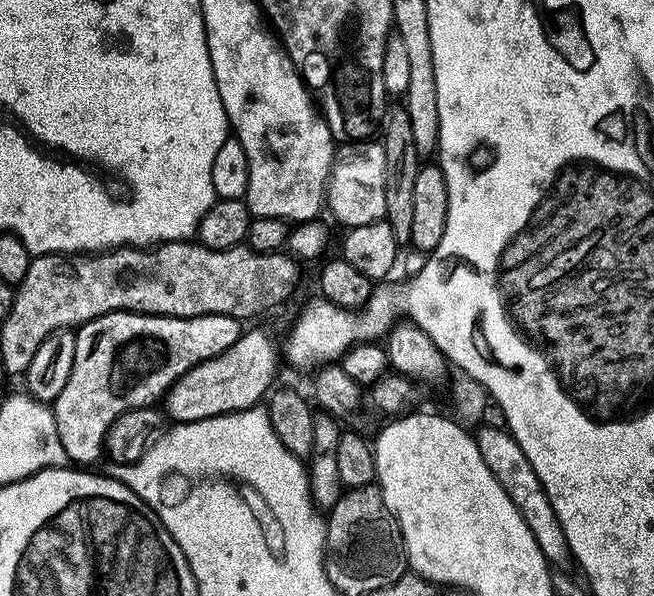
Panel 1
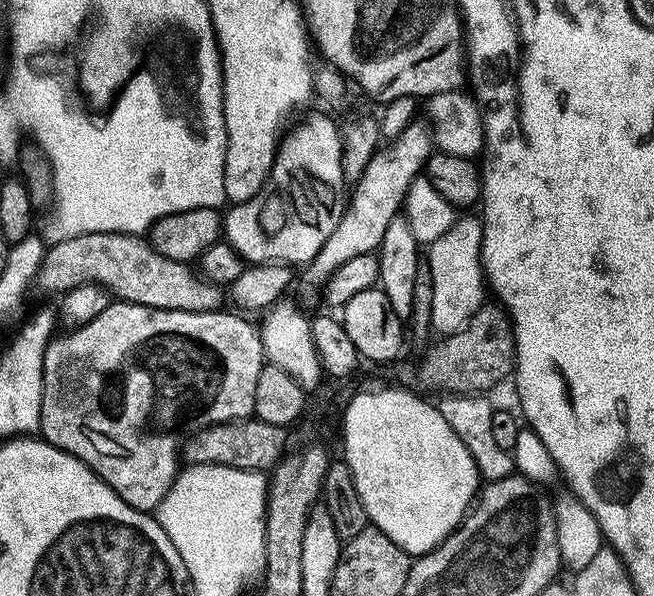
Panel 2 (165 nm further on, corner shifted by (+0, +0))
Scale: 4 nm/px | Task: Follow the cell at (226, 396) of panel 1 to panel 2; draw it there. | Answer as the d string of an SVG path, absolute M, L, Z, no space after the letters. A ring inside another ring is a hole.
M413 122L389 148L392 148L389 152L377 151L362 178L355 181L353 188L356 189L352 192L352 205L348 213L339 217L330 240L311 264L303 269L306 287L323 289L333 274L346 266L346 262L354 262L354 258L359 256L379 253L391 222L401 215L405 207L409 189L416 177L428 167L428 160L434 154L434 137L427 123Z

